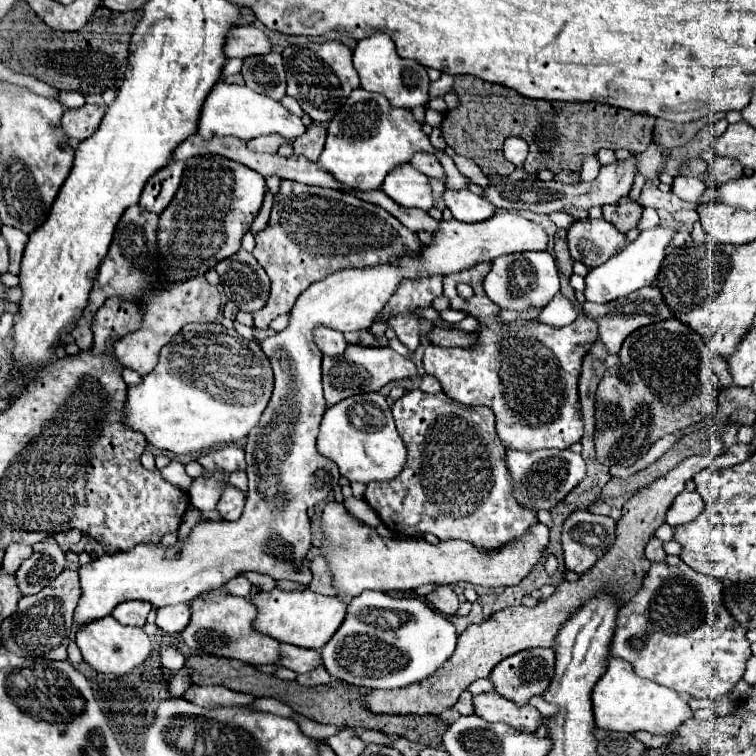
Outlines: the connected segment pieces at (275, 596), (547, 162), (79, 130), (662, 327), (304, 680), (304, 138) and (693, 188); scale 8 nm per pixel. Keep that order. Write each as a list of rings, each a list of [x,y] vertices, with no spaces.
[[[274,587],[270,593],[256,593],[252,597],[252,603],[258,607],[256,617],[256,631],[272,635],[280,639],[282,643],[300,645],[308,649],[322,649],[332,635],[338,631],[340,623],[346,617],[348,603],[340,597],[326,597],[320,593],[314,593],[310,589],[304,591],[282,591]]]
[[[462,75],[454,83],[454,91],[460,99],[460,105],[444,115],[442,121],[442,135],[446,143],[456,151],[456,155],[464,155],[472,159],[486,175],[512,175],[514,163],[510,163],[504,153],[502,145],[506,137],[522,137],[530,145],[530,153],[524,161],[524,169],[528,173],[538,173],[540,163],[542,169],[550,169],[552,173],[558,173],[562,169],[568,171],[580,171],[582,159],[590,153],[598,153],[602,147],[606,149],[628,149],[630,153],[646,151],[646,147],[652,141],[652,129],[654,129],[654,117],[640,115],[628,109],[616,109],[612,105],[600,105],[600,103],[566,103],[566,101],[544,101],[544,99],[528,99],[514,89],[508,89],[504,85],[488,83],[474,75]]]
[[[84,105],[80,109],[68,109],[64,111],[64,117],[62,117],[62,129],[68,137],[82,141],[98,129],[102,115],[104,115],[104,109],[98,105]]]
[[[664,319],[646,327],[636,329],[628,339],[624,339],[618,363],[606,369],[596,391],[596,429],[600,435],[596,441],[596,457],[604,465],[632,465],[636,459],[644,457],[654,441],[674,433],[678,429],[690,427],[704,417],[716,415],[718,411],[718,377],[710,367],[712,351],[692,329],[684,327],[676,319]]]
[[[318,667],[316,671],[310,671],[310,673],[302,673],[296,677],[296,681],[300,685],[324,685],[330,681],[330,675],[324,667]]]
[[[312,123],[312,125],[308,125],[304,135],[300,135],[292,141],[292,147],[294,147],[296,155],[306,157],[308,161],[316,161],[322,153],[324,143],[326,143],[326,129],[318,123]]]
[[[674,177],[672,193],[678,195],[682,201],[698,203],[706,191],[706,185],[696,177]]]

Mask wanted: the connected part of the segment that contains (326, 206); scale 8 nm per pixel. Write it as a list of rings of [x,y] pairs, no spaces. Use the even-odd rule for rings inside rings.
[[[284,179],[274,199],[270,223],[256,235],[254,257],[268,273],[272,291],[266,307],[252,313],[254,325],[268,329],[272,319],[290,313],[300,293],[334,271],[394,265],[402,255],[420,253],[422,247],[416,233],[408,231],[394,215],[374,203],[346,191],[310,187]]]

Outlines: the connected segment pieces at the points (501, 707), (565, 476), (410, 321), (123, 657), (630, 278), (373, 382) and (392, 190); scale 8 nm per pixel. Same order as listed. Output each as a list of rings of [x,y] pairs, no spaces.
[[[496,691],[474,697],[474,713],[492,723],[506,723],[522,733],[532,733],[542,725],[542,715],[532,705],[518,705]]]
[[[540,449],[532,453],[506,451],[506,465],[514,479],[516,501],[526,503],[534,511],[552,509],[558,501],[566,497],[582,479],[576,479],[576,453],[570,449]]]
[[[428,275],[420,279],[402,279],[396,293],[388,299],[376,321],[384,319],[386,327],[408,347],[416,349],[420,343],[420,315],[416,309],[426,309],[436,297],[442,295],[442,275]]]
[[[108,615],[108,619],[102,619],[102,623],[88,623],[88,627],[84,627],[84,631],[78,631],[76,643],[78,643],[78,649],[82,651],[84,661],[94,671],[116,675],[116,677],[130,675],[136,667],[140,667],[144,661],[148,661],[148,657],[152,653],[150,639],[142,629],[120,625],[110,615]]]
[[[664,225],[646,229],[640,233],[638,239],[628,243],[628,247],[620,251],[620,255],[614,255],[604,265],[590,269],[590,273],[586,275],[586,289],[584,289],[586,299],[592,303],[608,303],[608,301],[624,297],[632,291],[638,291],[646,285],[652,285],[652,281],[660,269],[660,263],[666,257],[666,247],[670,245],[674,233],[676,233],[676,229],[664,227]]]
[[[348,345],[344,355],[340,357],[324,357],[322,359],[322,381],[324,381],[324,399],[328,407],[336,405],[338,401],[352,397],[356,393],[368,393],[368,391],[380,391],[390,381],[410,379],[416,377],[416,365],[414,361],[398,355],[390,347],[360,347],[360,345]]]
[[[404,163],[404,167],[398,167],[384,179],[382,191],[402,207],[416,207],[422,211],[430,211],[434,207],[430,179],[424,177],[424,173],[416,171],[410,163]]]

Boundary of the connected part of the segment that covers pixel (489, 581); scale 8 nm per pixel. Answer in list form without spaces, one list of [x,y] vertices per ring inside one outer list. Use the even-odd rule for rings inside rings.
[[[328,503],[322,511],[322,557],[326,559],[332,575],[332,585],[340,597],[356,597],[366,589],[374,591],[408,591],[426,583],[472,583],[482,587],[508,587],[520,583],[530,569],[542,557],[548,545],[548,527],[538,523],[532,527],[530,535],[520,539],[516,547],[508,551],[496,551],[496,555],[484,555],[476,551],[470,543],[448,541],[430,545],[424,539],[382,539],[374,529],[358,525],[360,521],[352,517],[342,503]]]

